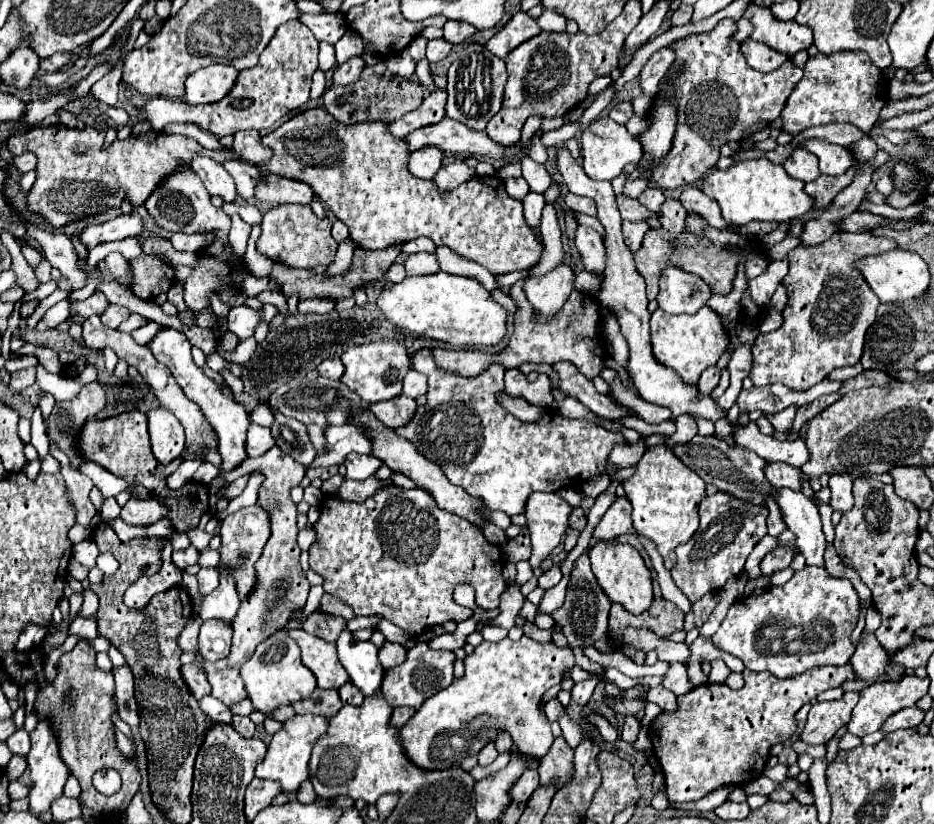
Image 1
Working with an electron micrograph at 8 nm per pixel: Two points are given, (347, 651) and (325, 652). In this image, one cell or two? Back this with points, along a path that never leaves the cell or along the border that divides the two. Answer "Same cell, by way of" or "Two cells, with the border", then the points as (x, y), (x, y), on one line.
Two cells, with the border (335, 644), (335, 646), (337, 647), (338, 659), (340, 660), (340, 663), (344, 666), (344, 669), (348, 672), (349, 680)

